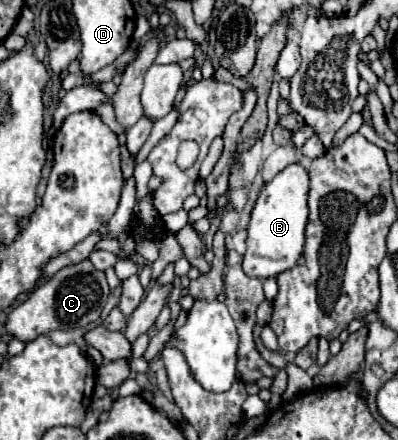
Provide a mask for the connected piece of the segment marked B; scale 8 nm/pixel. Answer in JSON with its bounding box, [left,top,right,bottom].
[244,164,310,278]

